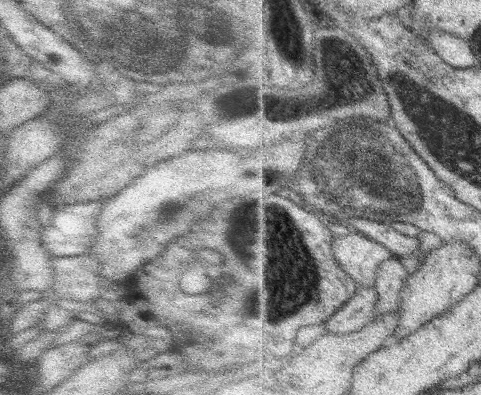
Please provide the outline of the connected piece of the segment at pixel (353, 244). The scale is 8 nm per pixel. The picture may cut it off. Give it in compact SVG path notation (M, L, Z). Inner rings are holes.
M356 230L346 236L337 236L334 252L339 265L358 281L360 287L368 288L376 284L381 265L395 257L386 245Z

